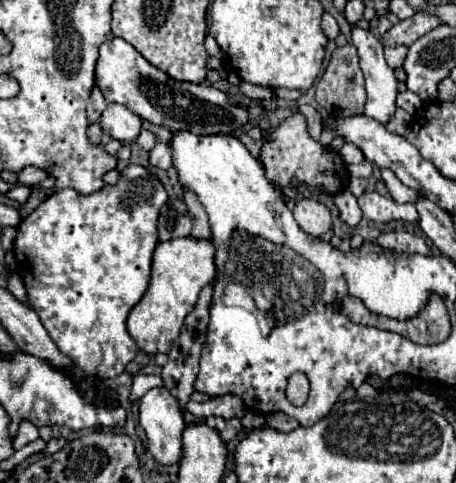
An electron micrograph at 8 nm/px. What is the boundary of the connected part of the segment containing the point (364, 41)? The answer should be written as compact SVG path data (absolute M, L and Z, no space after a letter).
M351 23L351 41L359 51L361 69L367 83L367 103L365 115L379 121L389 123L395 115L395 99L397 99L397 79L393 69L383 59L383 45L371 33L355 23Z

